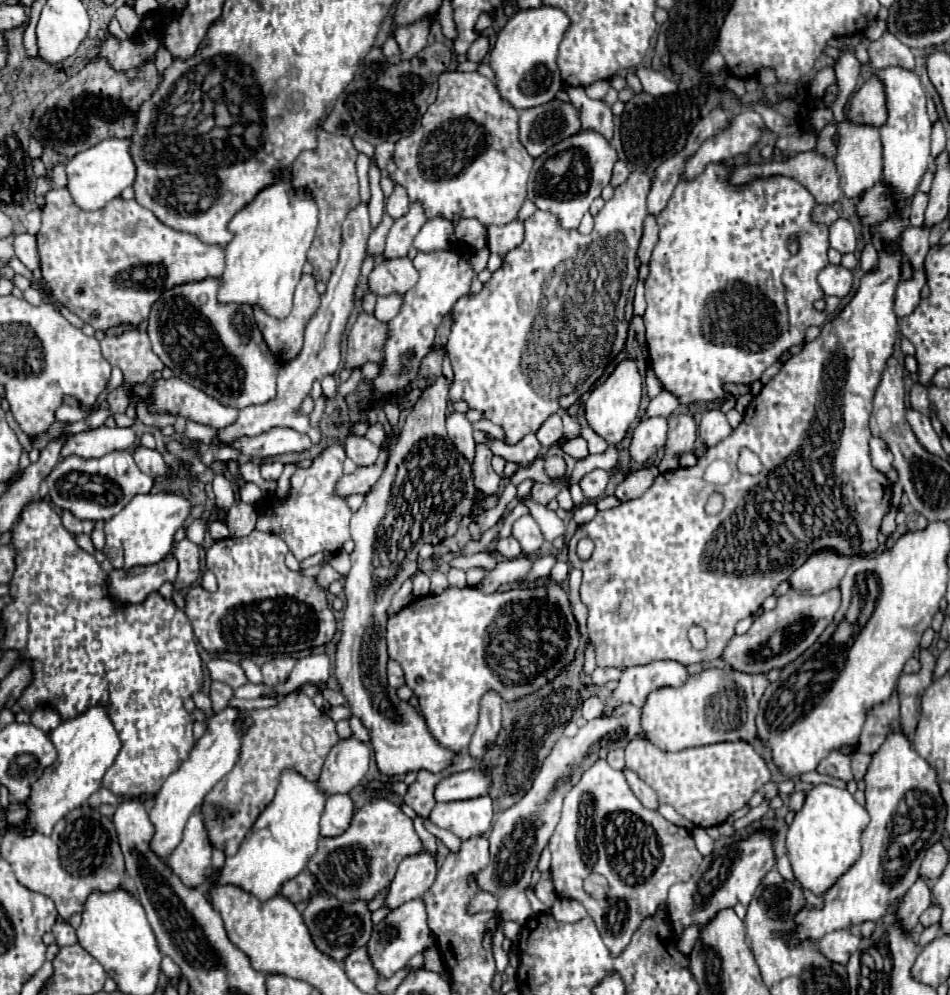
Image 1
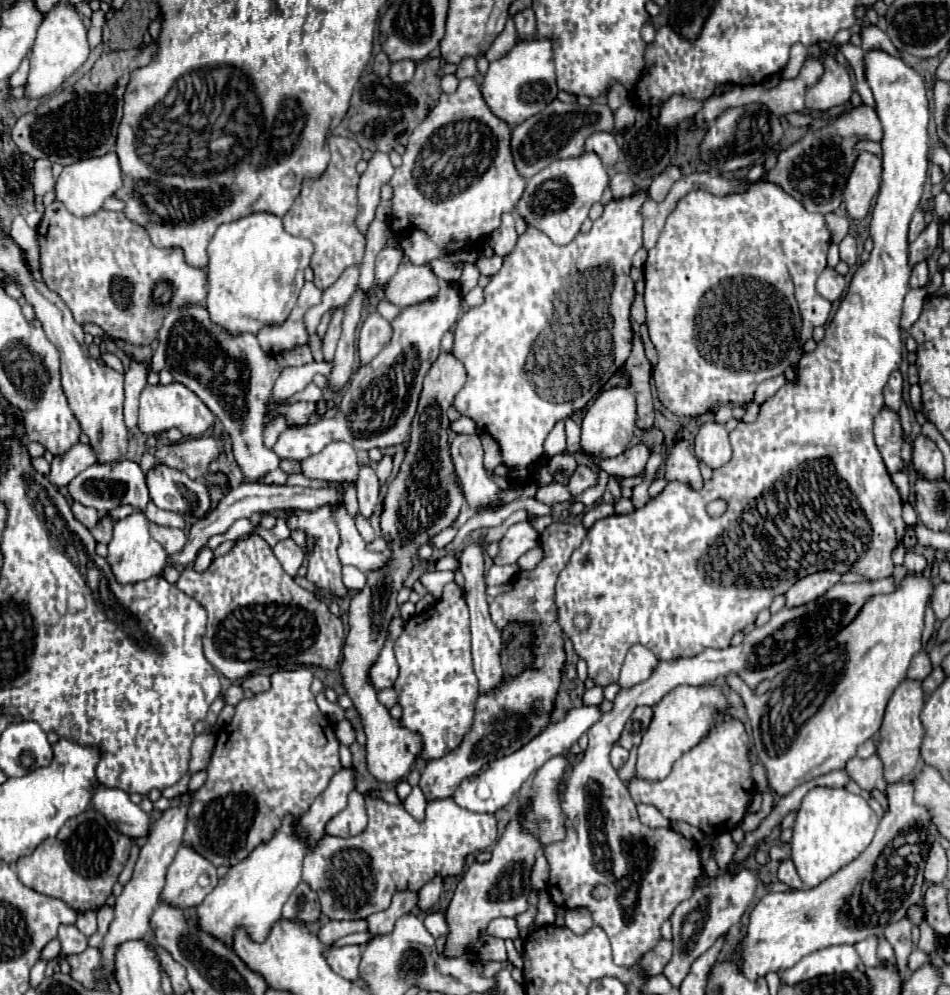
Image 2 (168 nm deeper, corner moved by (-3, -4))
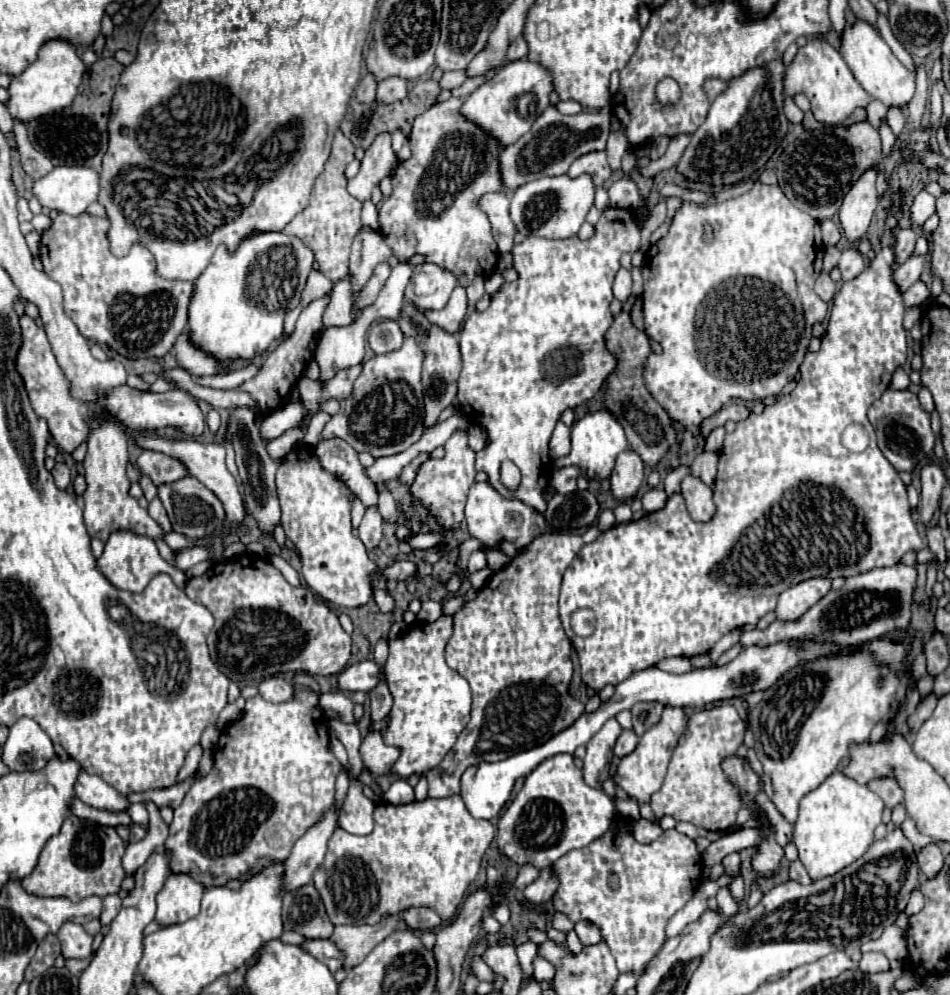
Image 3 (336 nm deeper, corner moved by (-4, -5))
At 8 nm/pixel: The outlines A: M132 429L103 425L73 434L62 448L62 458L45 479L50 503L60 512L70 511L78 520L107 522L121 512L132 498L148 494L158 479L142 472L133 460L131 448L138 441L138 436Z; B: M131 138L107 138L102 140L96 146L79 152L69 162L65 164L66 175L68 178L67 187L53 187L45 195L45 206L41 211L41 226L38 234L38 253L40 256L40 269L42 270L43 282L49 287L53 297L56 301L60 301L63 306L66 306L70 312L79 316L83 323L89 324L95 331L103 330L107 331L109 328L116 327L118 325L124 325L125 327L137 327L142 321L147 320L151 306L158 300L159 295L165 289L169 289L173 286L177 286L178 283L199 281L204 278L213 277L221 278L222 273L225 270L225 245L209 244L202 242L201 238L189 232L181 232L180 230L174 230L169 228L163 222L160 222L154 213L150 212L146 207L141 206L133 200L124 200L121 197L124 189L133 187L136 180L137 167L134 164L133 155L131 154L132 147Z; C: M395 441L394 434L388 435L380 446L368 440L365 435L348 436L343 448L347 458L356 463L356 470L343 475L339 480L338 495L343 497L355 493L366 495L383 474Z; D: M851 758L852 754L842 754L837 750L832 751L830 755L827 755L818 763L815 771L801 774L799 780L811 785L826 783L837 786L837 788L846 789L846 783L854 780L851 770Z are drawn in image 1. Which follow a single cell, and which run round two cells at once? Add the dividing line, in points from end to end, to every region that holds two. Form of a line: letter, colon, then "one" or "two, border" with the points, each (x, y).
A: two, border (130, 451), (119, 449), (92, 458), (80, 457), (75, 454), (62, 457)
B: two, border (67, 187), (71, 198), (80, 207), (89, 210), (102, 207), (113, 197), (120, 197)
C: two, border (380, 446), (378, 455), (372, 462), (356, 467)
D: two, border (815, 770), (817, 773), (841, 779), (845, 783)

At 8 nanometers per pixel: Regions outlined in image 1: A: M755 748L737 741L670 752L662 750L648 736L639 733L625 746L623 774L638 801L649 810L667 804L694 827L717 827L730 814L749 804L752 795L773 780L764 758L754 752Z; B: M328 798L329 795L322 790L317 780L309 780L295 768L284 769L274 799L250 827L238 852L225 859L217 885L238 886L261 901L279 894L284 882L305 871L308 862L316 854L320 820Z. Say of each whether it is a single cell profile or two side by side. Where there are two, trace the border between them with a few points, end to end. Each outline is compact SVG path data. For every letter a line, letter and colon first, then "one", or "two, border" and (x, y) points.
A: two, border (625, 768), (628, 767), (635, 771), (652, 787), (659, 804)
B: one

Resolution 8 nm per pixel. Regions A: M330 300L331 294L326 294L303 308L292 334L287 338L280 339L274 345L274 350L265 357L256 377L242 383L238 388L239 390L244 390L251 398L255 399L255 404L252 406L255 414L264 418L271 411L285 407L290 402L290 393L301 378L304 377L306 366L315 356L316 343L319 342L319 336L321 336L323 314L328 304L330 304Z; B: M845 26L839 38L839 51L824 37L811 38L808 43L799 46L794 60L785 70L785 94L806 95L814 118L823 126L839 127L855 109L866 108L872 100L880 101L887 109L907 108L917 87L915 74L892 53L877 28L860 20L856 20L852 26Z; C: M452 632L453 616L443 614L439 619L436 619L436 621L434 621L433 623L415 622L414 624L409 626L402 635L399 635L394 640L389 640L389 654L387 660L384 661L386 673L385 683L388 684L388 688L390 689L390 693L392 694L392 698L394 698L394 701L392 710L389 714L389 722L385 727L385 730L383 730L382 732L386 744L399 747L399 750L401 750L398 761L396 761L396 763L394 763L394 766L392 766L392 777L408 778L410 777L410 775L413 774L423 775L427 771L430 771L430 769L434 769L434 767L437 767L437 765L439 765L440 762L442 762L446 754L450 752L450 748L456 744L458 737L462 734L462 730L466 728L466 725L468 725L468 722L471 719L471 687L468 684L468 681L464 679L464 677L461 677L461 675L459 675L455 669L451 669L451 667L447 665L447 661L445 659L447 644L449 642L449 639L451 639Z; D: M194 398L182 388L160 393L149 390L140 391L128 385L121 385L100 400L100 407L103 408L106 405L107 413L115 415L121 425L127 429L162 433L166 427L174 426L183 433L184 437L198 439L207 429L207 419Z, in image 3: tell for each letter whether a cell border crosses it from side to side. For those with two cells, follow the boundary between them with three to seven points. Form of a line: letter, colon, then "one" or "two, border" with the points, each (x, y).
A: one
B: two, border (839, 51), (855, 80), (873, 99)
C: one
D: one

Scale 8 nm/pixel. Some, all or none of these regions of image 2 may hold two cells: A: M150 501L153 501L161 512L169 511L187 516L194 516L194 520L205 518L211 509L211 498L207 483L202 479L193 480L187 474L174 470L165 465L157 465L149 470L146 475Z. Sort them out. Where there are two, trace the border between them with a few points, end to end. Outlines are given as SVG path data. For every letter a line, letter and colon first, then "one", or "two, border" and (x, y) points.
A: one

